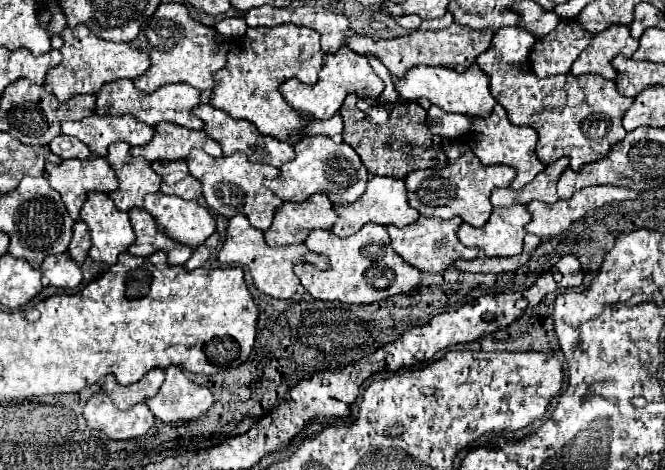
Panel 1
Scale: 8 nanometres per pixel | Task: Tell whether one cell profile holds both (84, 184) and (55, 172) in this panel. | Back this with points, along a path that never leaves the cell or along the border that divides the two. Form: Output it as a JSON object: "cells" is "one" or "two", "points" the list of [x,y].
{"cells":"one","points":[[72,176]]}

